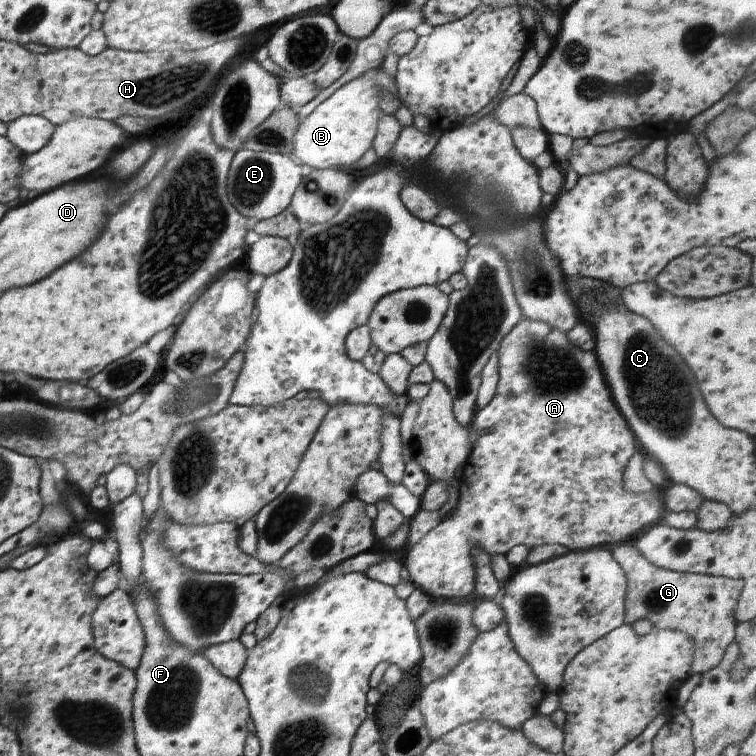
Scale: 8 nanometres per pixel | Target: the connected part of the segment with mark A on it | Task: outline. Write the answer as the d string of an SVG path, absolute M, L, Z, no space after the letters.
M523 318L502 339L497 350L499 381L497 382L496 394L494 394L492 401L488 402L488 406L484 406L482 410L475 413L472 424L474 428L480 428L480 430L491 428L492 431L488 434L484 433L480 438L474 440L470 454L465 461L466 469L460 473L458 478L458 506L452 512L452 516L441 519L430 532L420 538L420 542L411 547L406 558L406 570L410 573L410 581L416 588L427 594L432 602L442 599L465 601L475 597L474 576L476 576L476 572L474 572L474 562L472 562L472 548L482 548L490 556L506 555L508 550L516 545L526 545L531 549L554 543L565 546L570 551L590 550L600 547L602 544L615 544L617 546L620 543L633 541L634 537L642 532L642 528L648 528L648 526L662 522L664 501L659 490L650 490L644 494L632 494L632 492L624 490L622 478L628 460L639 449L638 440L615 405L597 354L584 352L582 348L578 348L578 345L574 346L566 334L567 332L548 326L546 322Z

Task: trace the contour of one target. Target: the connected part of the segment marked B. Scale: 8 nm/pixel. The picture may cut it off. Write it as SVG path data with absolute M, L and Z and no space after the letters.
M381 67L341 86L300 121L300 126L293 136L292 157L301 165L308 164L314 169L352 166L373 147L382 113L379 106L380 94L390 92L396 95L396 85L395 78L390 78Z

